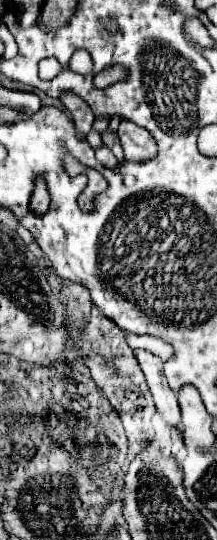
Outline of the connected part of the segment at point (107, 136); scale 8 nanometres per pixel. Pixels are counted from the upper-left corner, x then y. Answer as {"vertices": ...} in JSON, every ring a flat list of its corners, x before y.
{"vertices":[[106,128,104,132,102,132,102,142,116,154,116,158,118,158,118,162,124,162,124,158,122,158,122,146,120,146,120,140,118,140,118,134,114,134,110,128]]}

